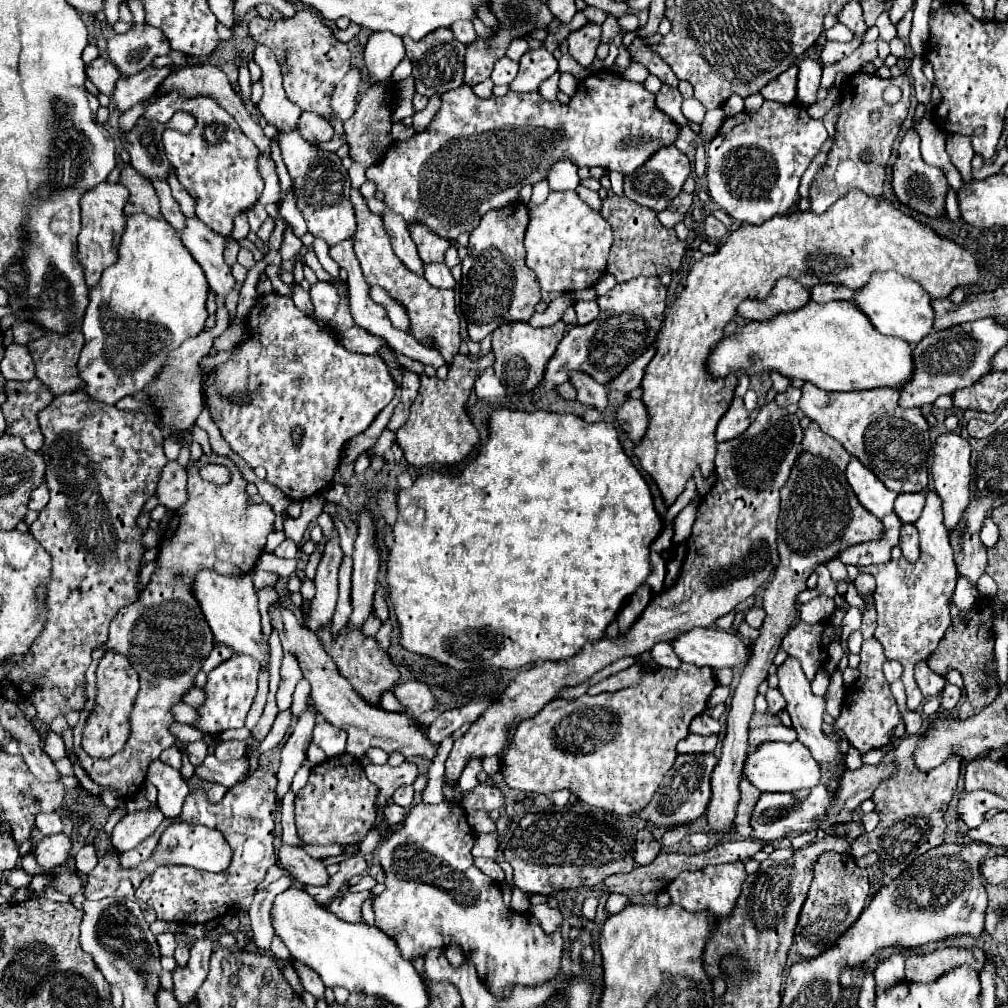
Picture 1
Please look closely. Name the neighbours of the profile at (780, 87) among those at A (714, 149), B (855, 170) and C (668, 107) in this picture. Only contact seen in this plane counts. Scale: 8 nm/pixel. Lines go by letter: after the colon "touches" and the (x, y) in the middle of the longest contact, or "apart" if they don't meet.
A: touches (778, 102)
B: apart
C: apart

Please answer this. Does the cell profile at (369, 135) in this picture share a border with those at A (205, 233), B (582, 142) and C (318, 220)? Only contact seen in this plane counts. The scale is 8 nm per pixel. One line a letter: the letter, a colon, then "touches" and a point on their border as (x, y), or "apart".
A: apart
B: touches (379, 160)
C: touches (349, 178)

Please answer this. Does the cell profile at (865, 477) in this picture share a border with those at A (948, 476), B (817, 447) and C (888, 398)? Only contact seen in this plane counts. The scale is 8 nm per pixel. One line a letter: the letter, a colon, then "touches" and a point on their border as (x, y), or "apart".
A: apart
B: touches (846, 463)
C: touches (874, 474)

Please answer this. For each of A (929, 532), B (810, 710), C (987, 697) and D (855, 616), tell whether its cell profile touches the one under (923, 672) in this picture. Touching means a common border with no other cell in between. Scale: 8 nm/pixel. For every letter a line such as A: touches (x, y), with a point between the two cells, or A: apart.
A: touches (916, 681)
B: apart
C: touches (933, 670)
D: apart

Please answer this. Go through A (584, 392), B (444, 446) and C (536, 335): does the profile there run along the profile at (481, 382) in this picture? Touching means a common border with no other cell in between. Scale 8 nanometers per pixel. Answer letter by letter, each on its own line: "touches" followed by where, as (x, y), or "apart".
A: apart
B: touches (478, 375)
C: touches (499, 380)

